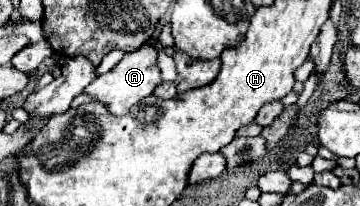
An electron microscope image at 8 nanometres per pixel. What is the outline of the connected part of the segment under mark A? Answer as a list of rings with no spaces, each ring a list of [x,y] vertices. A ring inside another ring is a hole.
[[[148,40],[138,50],[130,52],[130,54],[124,54],[124,58],[108,74],[98,76],[84,92],[94,96],[98,102],[106,104],[112,114],[122,116],[122,114],[130,112],[130,108],[134,104],[138,104],[142,98],[150,96],[162,82],[164,80],[162,80],[160,68],[158,68],[158,50],[154,48],[154,42]]]

